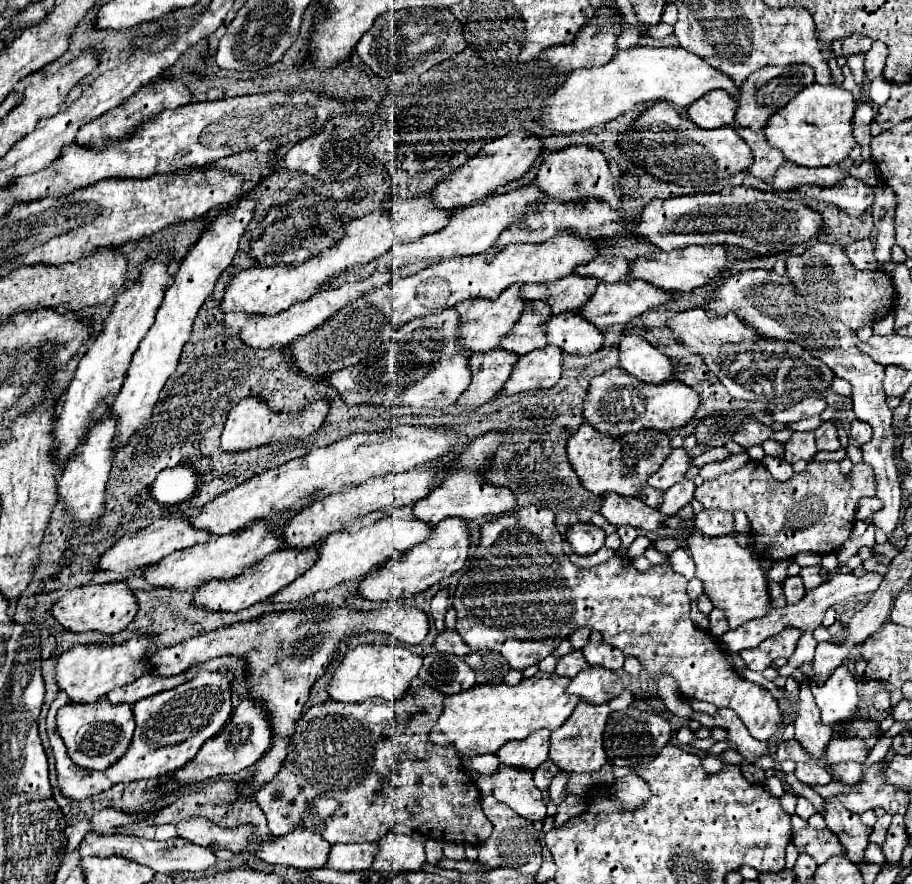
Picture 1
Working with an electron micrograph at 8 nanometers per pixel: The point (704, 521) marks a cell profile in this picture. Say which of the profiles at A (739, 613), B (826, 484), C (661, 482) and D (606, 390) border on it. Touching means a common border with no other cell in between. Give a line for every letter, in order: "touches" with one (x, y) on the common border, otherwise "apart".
A: touches (710, 536)
B: touches (718, 509)
C: apart
D: apart

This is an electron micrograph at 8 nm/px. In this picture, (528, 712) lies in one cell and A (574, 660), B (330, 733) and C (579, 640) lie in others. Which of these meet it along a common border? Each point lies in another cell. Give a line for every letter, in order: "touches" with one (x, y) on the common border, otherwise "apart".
A: touches (562, 675)
B: touches (441, 744)
C: apart

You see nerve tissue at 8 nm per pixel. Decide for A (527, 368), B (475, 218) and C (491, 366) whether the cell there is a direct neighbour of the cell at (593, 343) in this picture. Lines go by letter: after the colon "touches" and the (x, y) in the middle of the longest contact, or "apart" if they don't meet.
A: touches (557, 347)
B: apart
C: apart

